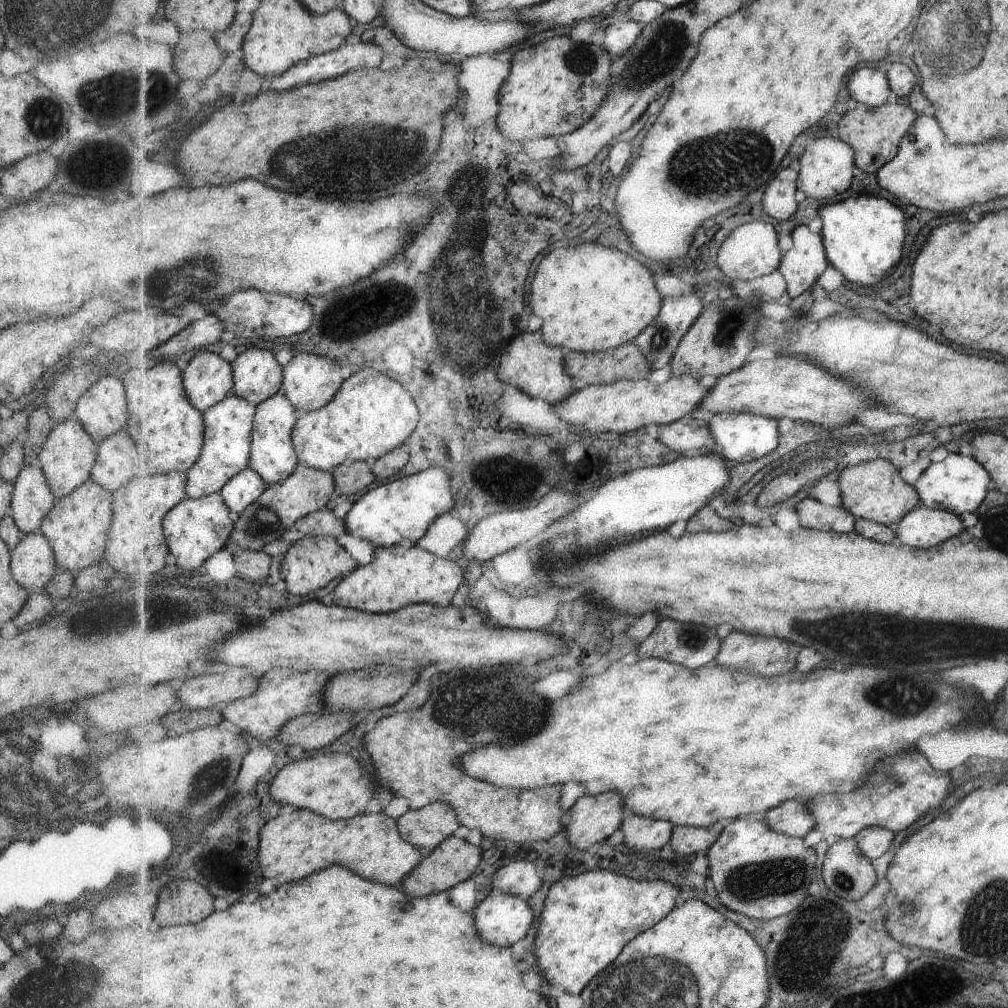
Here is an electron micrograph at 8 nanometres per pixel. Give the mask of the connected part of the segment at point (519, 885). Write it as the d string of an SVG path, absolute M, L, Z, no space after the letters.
M510 861L501 867L492 880L493 889L517 896L533 896L542 885L542 869L529 861Z

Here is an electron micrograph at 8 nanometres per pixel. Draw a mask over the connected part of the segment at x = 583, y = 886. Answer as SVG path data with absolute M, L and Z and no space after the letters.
M605 869L562 878L551 886L547 903L539 917L534 956L542 970L543 980L564 988L569 994L580 995L601 971L617 960L631 940L653 928L674 910L677 894L679 888L667 881L645 881Z

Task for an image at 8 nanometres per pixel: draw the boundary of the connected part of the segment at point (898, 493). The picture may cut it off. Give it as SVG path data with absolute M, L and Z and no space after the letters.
M890 460L863 461L843 469L837 476L843 489L842 506L858 519L896 526L905 515L921 506L920 496L915 487L903 480L900 469Z

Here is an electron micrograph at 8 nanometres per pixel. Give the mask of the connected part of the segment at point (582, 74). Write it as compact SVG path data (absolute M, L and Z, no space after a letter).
M570 36L568 37L552 37L547 39L544 43L537 44L533 47L519 50L515 56L513 56L511 65L512 71L509 78L502 84L501 97L500 97L500 113L497 117L497 124L500 131L505 134L505 138L512 140L513 142L519 140L533 140L533 138L541 138L546 136L560 138L563 135L571 134L578 128L581 128L591 117L602 107L605 102L606 96L609 95L610 88L613 86L613 72L611 67L613 66L614 56L606 51L601 44L587 43L583 40L574 40Z

